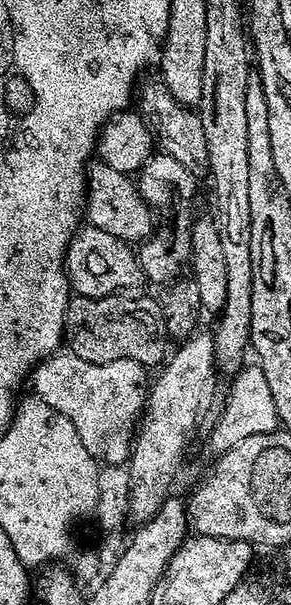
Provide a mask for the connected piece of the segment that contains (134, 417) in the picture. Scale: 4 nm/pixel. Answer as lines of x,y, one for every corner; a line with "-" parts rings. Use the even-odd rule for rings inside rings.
58,352
33,371
33,393
68,418
82,444
97,460
123,465
131,455
132,437
146,405
147,369
133,359
92,363
69,352

